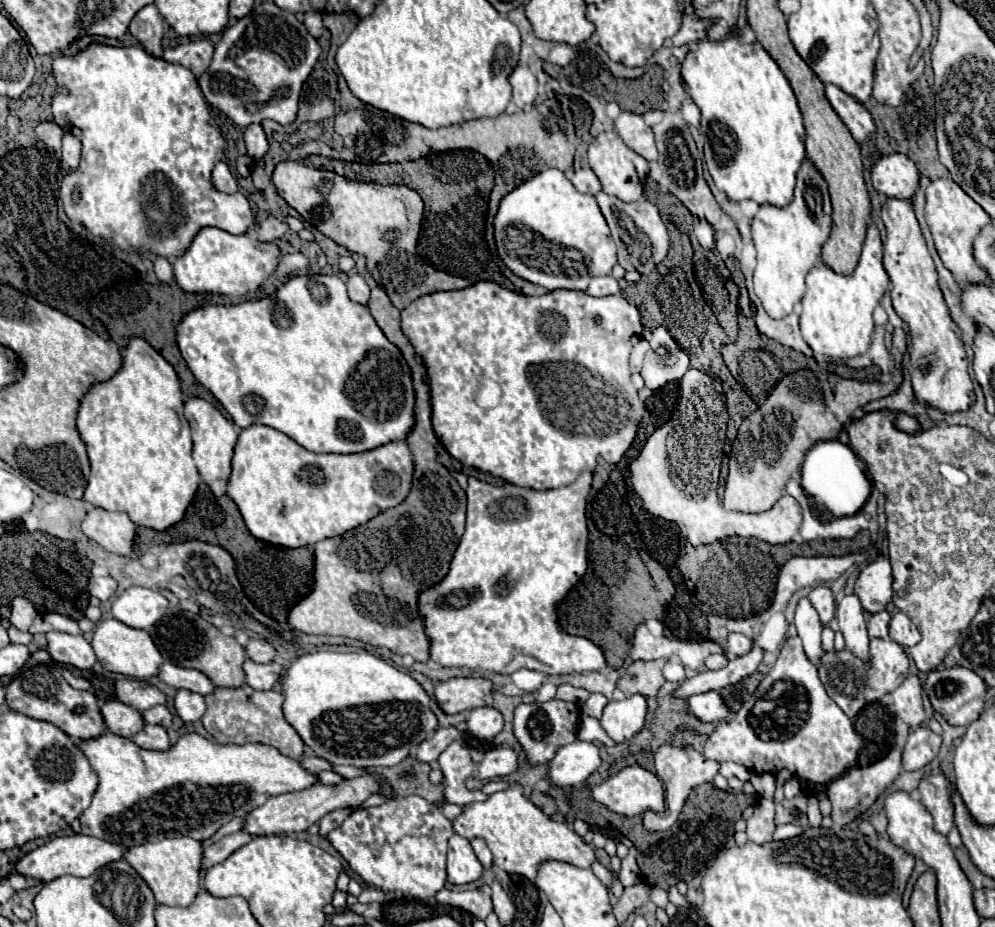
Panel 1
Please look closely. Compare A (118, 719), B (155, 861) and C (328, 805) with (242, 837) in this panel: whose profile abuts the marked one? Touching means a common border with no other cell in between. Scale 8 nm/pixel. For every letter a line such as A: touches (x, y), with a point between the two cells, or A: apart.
A: apart
B: touches (202, 857)
C: touches (248, 833)

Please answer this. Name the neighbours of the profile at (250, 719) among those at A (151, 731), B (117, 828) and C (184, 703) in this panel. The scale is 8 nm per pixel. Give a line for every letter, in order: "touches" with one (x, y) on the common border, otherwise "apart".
A: apart
B: touches (258, 743)
C: touches (205, 708)

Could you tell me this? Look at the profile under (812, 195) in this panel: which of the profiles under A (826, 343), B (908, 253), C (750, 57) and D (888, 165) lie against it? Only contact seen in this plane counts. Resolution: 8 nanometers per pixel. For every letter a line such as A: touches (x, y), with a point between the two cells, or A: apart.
A: touches (804, 279)
B: apart
C: touches (792, 191)
D: apart

